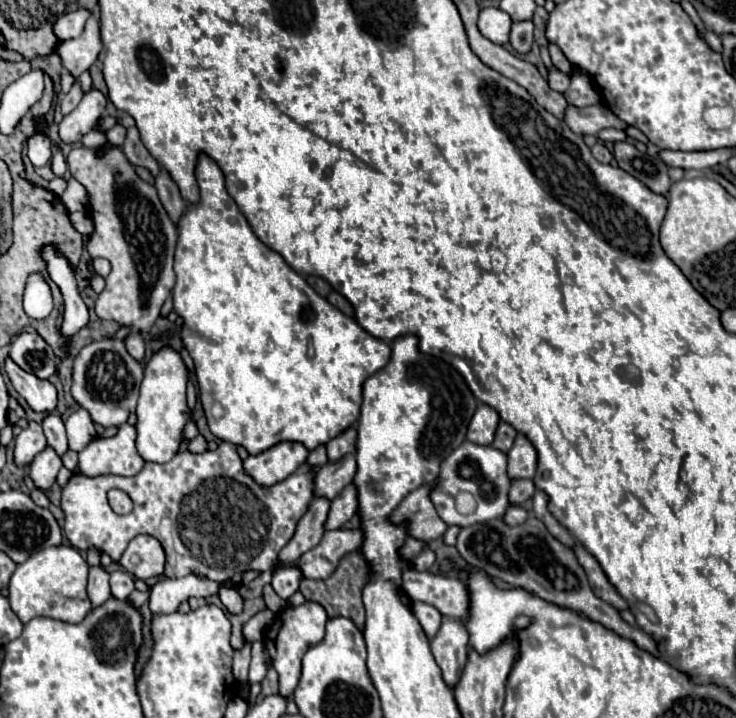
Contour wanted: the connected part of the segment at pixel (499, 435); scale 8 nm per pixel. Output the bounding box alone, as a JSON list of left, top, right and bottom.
[492,422,516,452]

